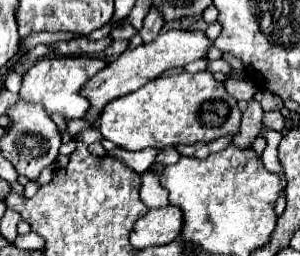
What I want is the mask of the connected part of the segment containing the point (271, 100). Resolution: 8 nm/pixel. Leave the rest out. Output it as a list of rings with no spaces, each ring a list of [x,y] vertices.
[[[259,90],[256,92],[254,99],[261,104],[264,112],[280,110],[284,106],[281,98],[267,90]]]

